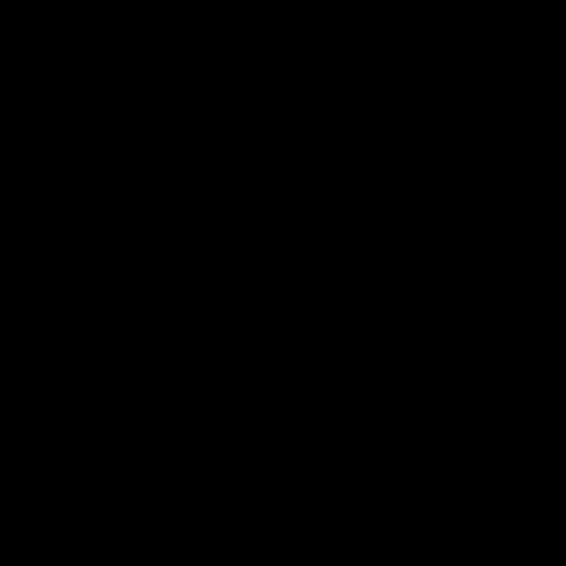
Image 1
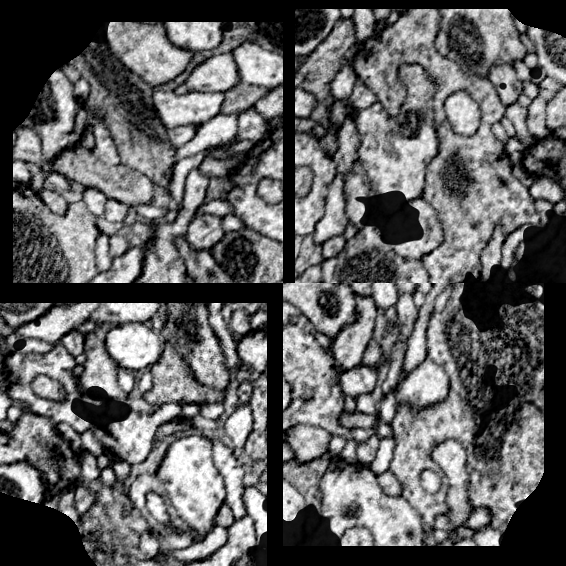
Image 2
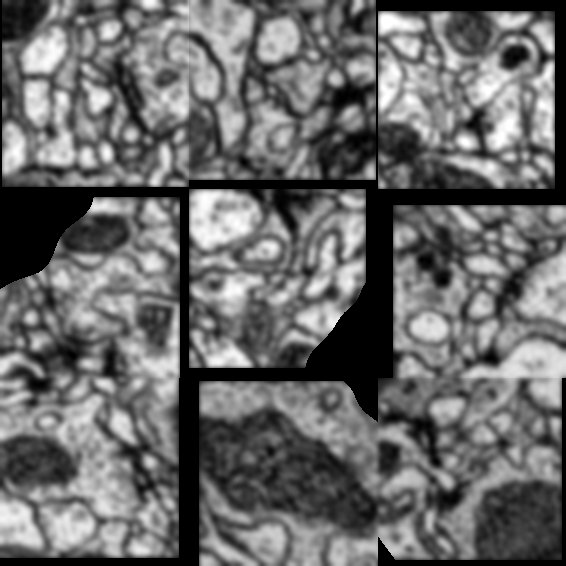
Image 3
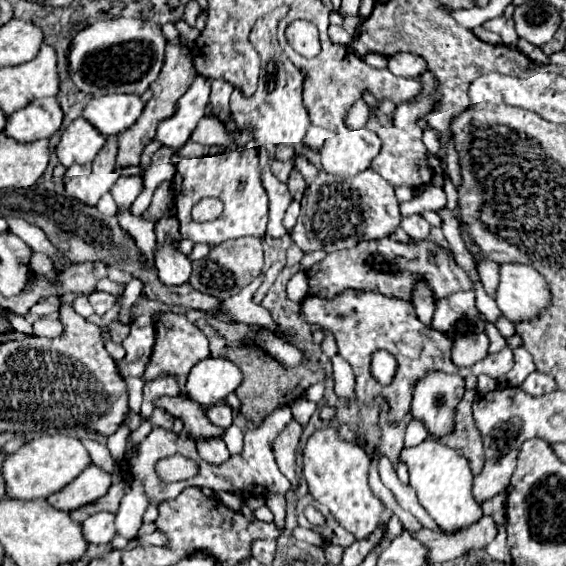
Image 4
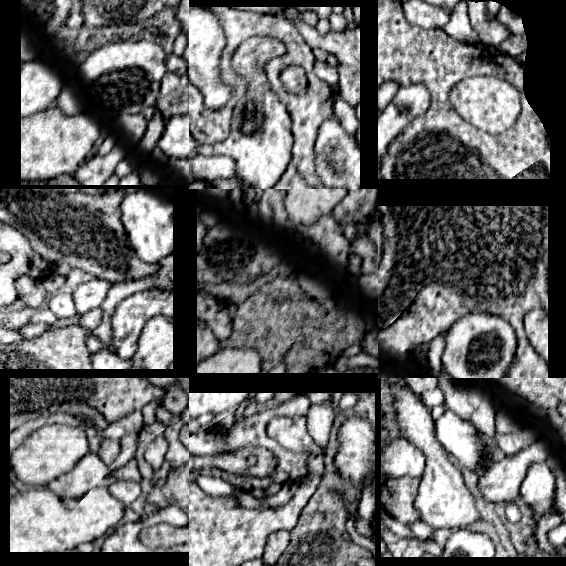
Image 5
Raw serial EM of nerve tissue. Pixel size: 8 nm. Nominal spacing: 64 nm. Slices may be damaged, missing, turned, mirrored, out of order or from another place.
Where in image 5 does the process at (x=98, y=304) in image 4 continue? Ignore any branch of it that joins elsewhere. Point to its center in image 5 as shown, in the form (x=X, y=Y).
(x=89, y=296)

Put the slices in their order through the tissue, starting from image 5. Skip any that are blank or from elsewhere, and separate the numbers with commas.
5, 4, 2, 3

